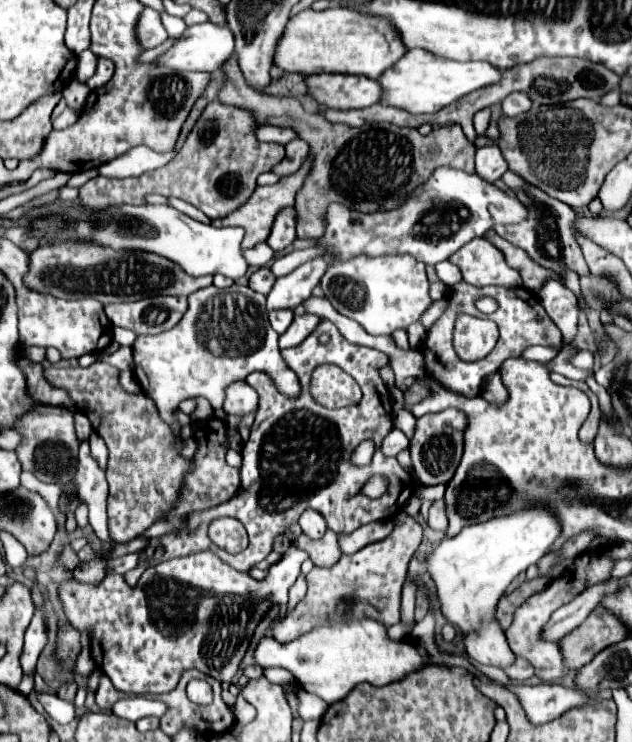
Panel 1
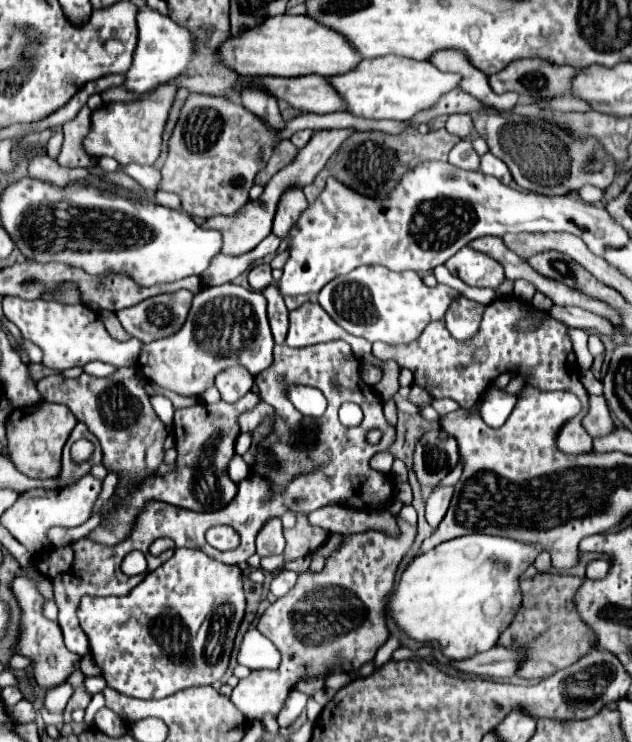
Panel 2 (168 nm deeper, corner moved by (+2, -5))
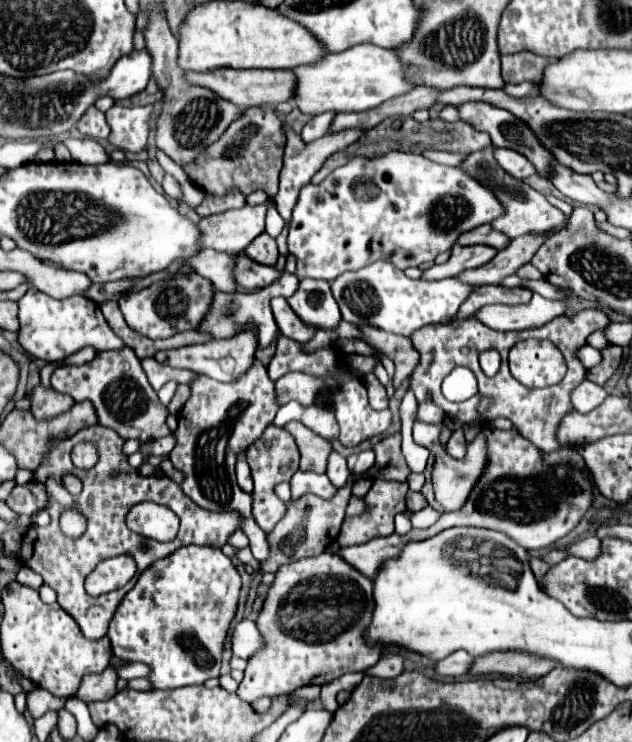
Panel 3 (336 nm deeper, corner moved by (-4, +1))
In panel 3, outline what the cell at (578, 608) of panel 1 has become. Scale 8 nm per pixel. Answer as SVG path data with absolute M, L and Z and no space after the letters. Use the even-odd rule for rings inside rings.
M458 650L458 652L450 654L448 658L436 662L434 672L440 674L440 676L452 676L452 678L456 678L456 676L464 676L464 674L468 674L468 668L470 668L472 660L474 660L474 658L472 658L470 654Z

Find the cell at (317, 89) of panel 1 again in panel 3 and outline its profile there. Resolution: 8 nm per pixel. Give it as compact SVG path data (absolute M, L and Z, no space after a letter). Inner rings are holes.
M218 68L212 72L186 72L186 82L202 86L218 94L220 98L236 104L238 108L250 108L250 106L276 106L280 102L286 102L292 98L294 92L294 74L288 70L232 70L232 68Z

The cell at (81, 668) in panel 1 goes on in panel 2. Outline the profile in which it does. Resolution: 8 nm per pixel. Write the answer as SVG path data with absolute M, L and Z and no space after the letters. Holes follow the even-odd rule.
M64 682L64 684L48 690L48 694L44 696L44 706L52 712L64 712L66 702L70 700L72 692L74 692L74 688L68 682Z

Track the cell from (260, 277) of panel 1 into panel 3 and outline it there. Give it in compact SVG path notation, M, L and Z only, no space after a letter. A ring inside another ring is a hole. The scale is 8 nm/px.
M262 232L258 238L254 238L254 242L244 250L246 256L250 256L252 260L266 264L266 266L274 266L278 260L278 246L276 240L270 238L270 234Z

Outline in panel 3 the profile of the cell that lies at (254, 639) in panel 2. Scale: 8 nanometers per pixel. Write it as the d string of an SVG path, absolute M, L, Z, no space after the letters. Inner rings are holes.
M242 620L232 632L232 654L250 658L262 648L262 636L252 620Z

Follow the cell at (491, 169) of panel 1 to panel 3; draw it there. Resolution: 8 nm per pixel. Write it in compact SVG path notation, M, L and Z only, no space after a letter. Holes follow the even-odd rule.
M494 148L494 156L496 156L498 164L500 164L508 174L512 174L512 176L518 178L518 180L524 180L524 178L536 174L534 164L530 164L530 162L526 160L526 156L518 154L518 152L514 152L514 150Z

